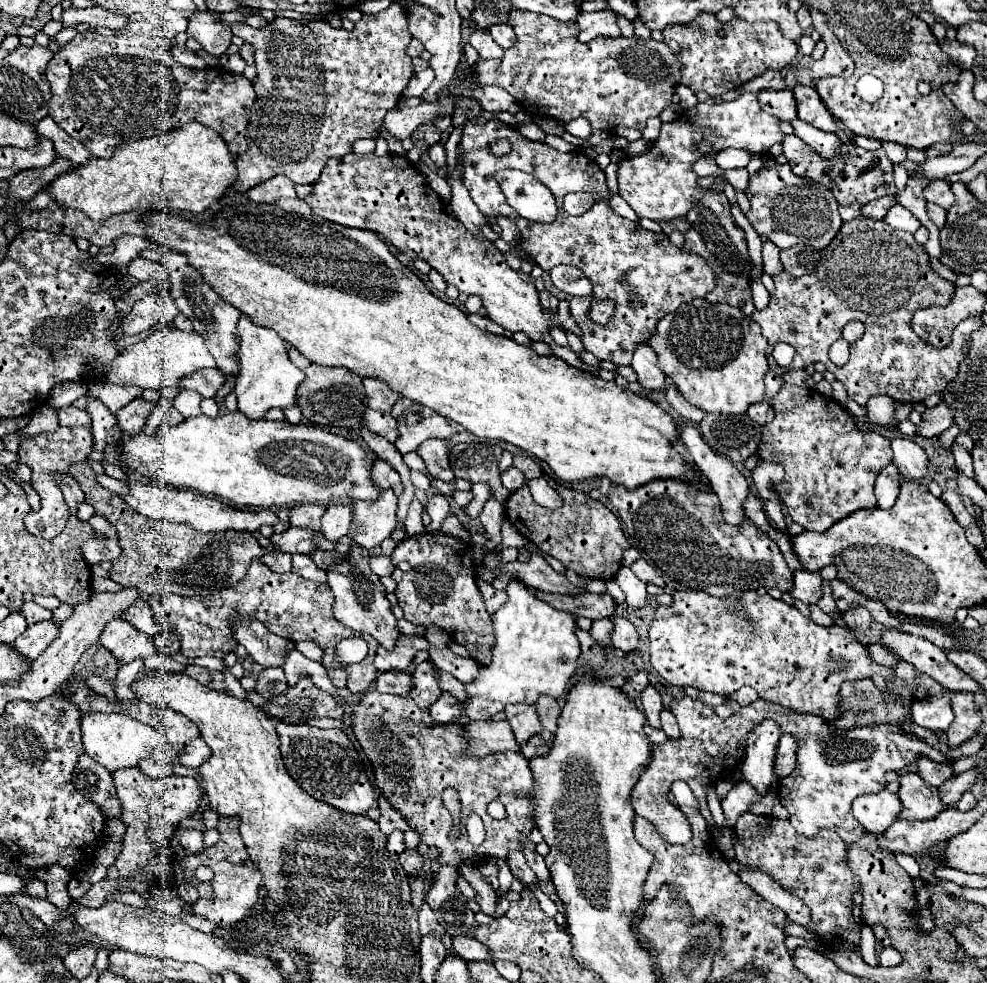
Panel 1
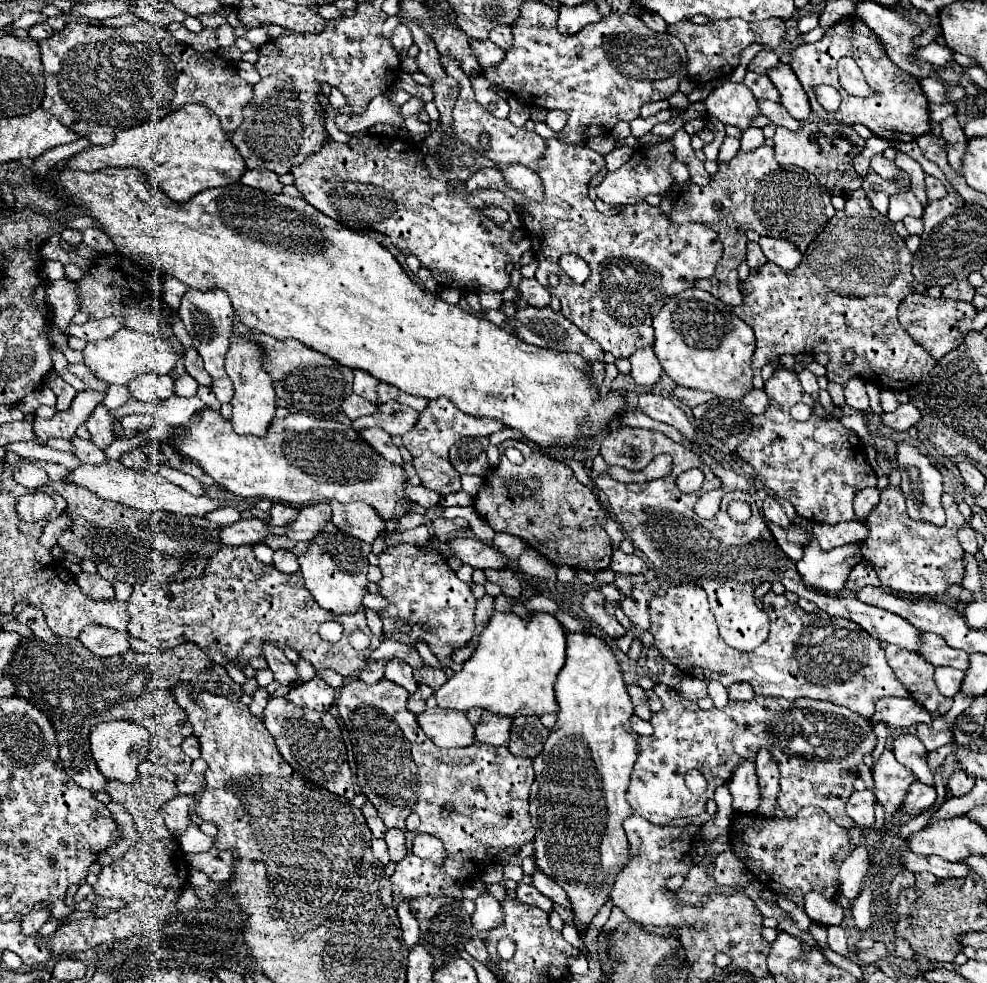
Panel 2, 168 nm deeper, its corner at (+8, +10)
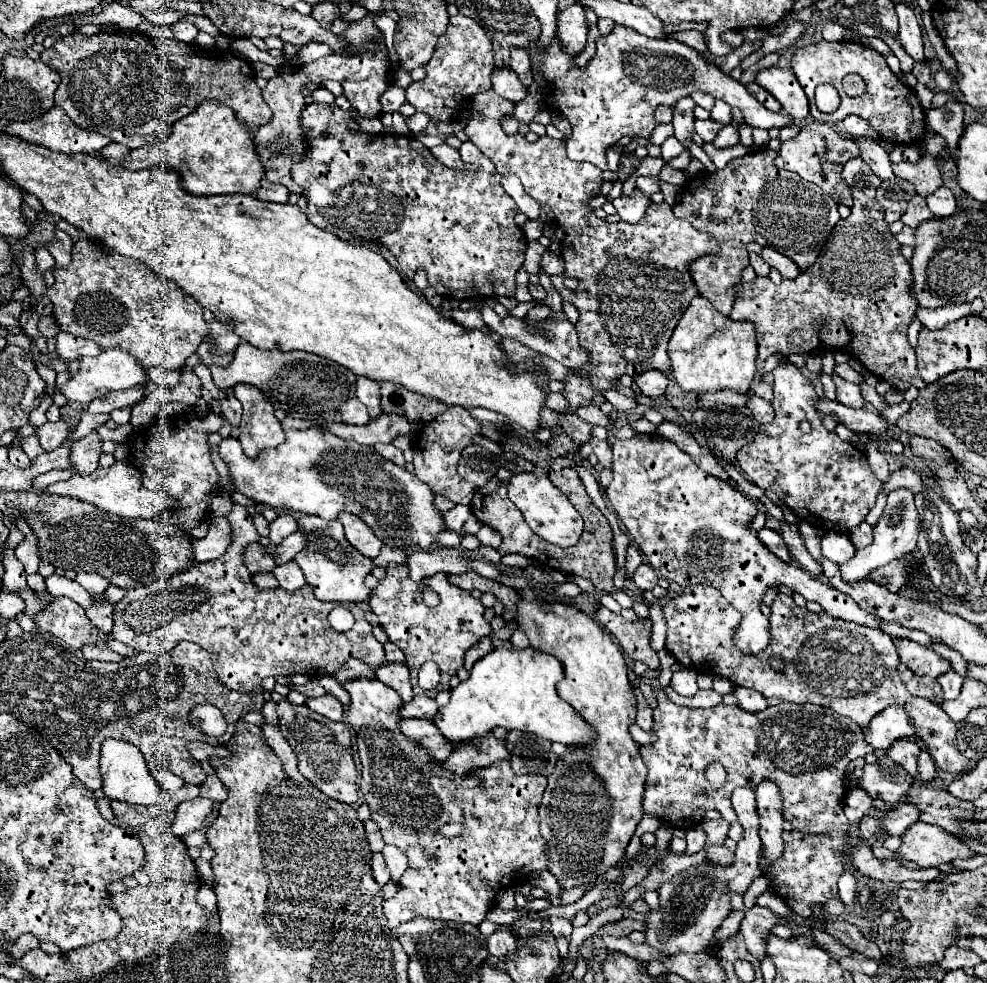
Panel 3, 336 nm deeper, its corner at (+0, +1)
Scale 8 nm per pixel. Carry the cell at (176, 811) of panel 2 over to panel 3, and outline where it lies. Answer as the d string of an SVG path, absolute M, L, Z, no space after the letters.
M193 798L179 804L173 822L173 834L177 838L183 838L185 834L199 830L211 810L213 810L213 802L207 798Z

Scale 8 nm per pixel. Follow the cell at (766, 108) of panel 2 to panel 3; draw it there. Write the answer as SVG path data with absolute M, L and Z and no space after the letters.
M615 26L611 34L597 38L597 52L585 66L575 64L575 56L561 48L559 38L553 38L543 50L537 46L537 40L531 40L527 54L531 58L531 68L537 70L549 86L545 104L565 116L571 124L571 138L565 140L567 156L571 160L591 162L601 170L609 170L605 160L607 148L617 144L623 136L635 134L649 138L653 134L653 128L657 126L653 118L655 106L673 106L677 100L691 96L697 90L739 108L745 122L753 128L771 130L793 124L787 114L763 108L741 82L719 72L719 68L707 64L693 48L671 36L649 38L633 28Z

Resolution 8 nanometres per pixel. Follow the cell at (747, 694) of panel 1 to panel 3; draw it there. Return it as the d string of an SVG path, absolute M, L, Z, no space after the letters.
M735 688L735 698L737 698L737 706L747 710L747 712L761 712L763 708L767 708L765 698L749 688Z

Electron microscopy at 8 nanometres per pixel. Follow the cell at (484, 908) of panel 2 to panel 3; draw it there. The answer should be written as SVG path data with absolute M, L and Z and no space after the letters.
M503 924L491 936L487 936L487 948L489 948L489 954L497 956L499 960L511 958L517 950L517 940L513 932L509 930L509 926Z

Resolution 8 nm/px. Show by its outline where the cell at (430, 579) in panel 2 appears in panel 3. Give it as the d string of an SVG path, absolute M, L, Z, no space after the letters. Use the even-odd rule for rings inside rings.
M389 564L387 566L387 576L383 580L379 580L377 588L371 592L369 604L371 604L371 610L377 614L379 624L387 632L389 640L405 652L415 694L427 694L431 698L437 696L435 690L423 692L417 686L419 666L427 660L437 662L437 666L441 668L439 686L443 690L449 690L449 678L463 666L465 652L491 632L489 622L483 618L485 608L483 608L481 600L473 598L473 594L469 590L449 584L447 576L443 576L443 574L433 574L421 582L413 582L409 578L405 564ZM425 588L431 588L433 592L437 592L437 596L441 598L439 606L435 606L435 608L425 606L425 602L423 602Z

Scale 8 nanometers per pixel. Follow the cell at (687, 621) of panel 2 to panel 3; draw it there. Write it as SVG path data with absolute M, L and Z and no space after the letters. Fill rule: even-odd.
M707 584L689 586L689 588L685 588L685 592L681 596L671 598L663 606L663 616L665 616L665 622L667 622L665 648L687 670L695 670L697 674L711 674L711 676L727 678L733 686L753 688L753 690L757 690L765 696L769 706L775 706L779 702L819 704L819 706L831 708L833 712L837 712L841 716L853 718L861 728L865 728L873 720L873 716L877 716L883 708L887 708L891 704L901 706L911 716L915 728L917 728L917 738L921 738L927 744L927 748L931 750L931 754L935 758L935 764L941 770L951 772L951 774L969 772L971 760L961 756L961 752L957 748L955 722L931 700L923 700L923 698L913 696L913 694L907 692L905 684L901 682L901 678L897 674L899 654L895 650L895 644L893 644L891 636L885 634L883 630L873 630L873 628L851 624L851 622L845 622L845 620L835 620L835 618L827 616L825 612L813 614L807 608L799 608L793 602L791 596L785 596L785 594L779 592L775 602L771 604L771 616L769 616L771 644L769 644L769 648L765 648L757 656L747 656L747 654L739 652L731 642L731 632L735 630L735 624L741 618L739 612L735 612L735 608L731 608L731 604L727 604L727 600L721 596L719 590L715 590ZM773 656L779 656L785 662L783 670L773 670L771 668L771 658Z

